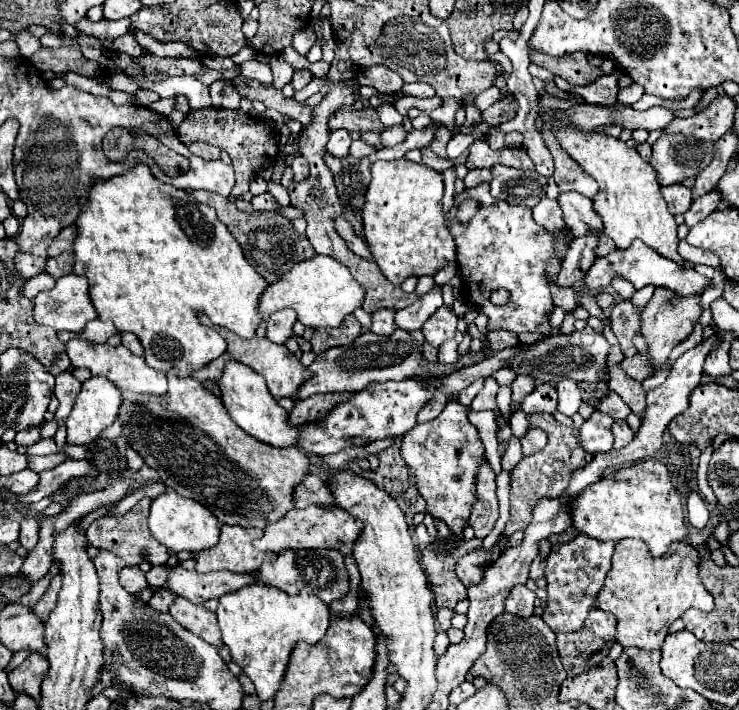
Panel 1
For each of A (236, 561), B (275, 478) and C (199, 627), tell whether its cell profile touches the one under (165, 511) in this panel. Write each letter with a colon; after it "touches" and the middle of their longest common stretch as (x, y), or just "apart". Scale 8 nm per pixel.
A: touches (211, 547)
B: touches (198, 503)
C: apart

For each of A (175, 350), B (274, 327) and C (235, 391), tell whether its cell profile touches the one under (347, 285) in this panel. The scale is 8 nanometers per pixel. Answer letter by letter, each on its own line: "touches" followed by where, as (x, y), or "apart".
A: touches (259, 302)
B: touches (283, 309)
C: apart

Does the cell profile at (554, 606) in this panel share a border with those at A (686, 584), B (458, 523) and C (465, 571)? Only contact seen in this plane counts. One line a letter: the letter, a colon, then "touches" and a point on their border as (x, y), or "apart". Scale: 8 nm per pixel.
A: touches (606, 574)
B: apart
C: apart

